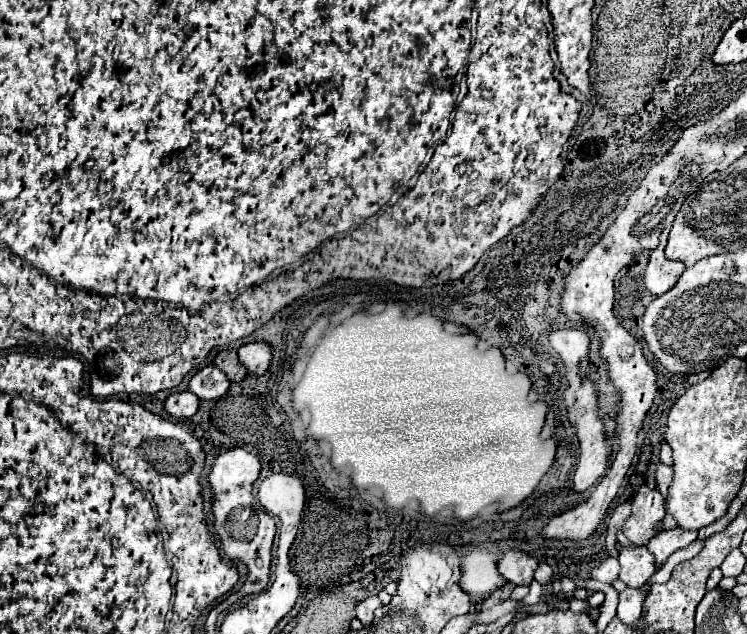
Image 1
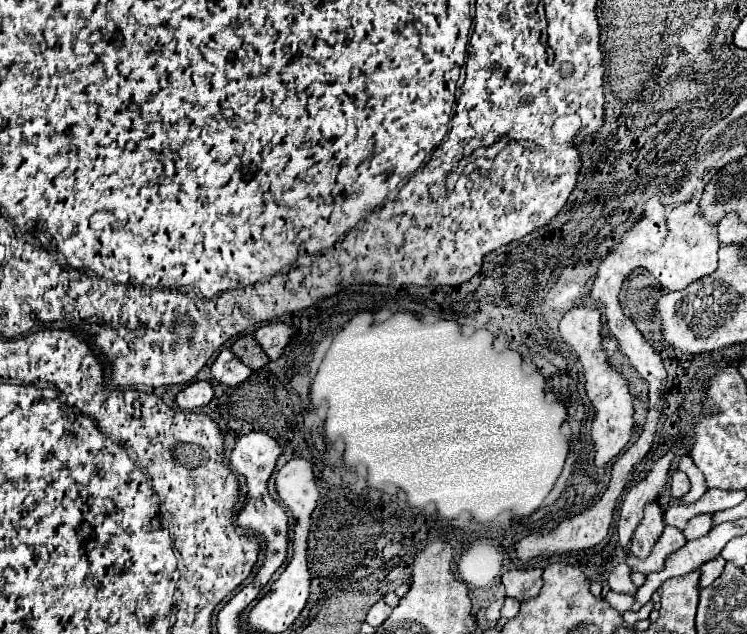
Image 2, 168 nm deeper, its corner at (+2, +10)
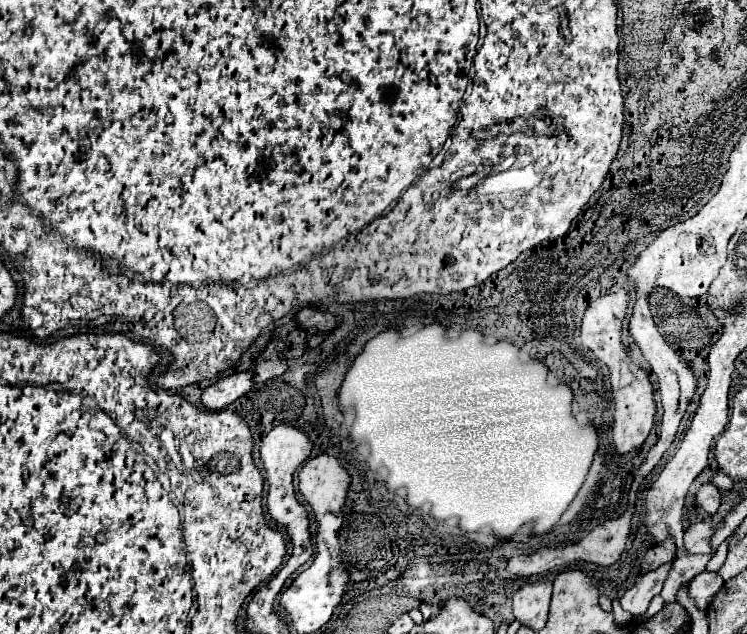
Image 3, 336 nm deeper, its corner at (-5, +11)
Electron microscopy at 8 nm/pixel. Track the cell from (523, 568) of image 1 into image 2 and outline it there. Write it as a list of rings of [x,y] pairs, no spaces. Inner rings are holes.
[[[514,568],[504,572],[502,584],[506,586],[506,596],[516,600],[534,598],[542,588],[542,570],[540,568]]]

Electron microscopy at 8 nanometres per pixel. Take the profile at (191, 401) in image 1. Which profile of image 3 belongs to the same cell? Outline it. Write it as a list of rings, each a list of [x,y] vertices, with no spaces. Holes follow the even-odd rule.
[[[251,371],[233,373],[213,385],[209,385],[207,389],[203,389],[203,405],[207,409],[219,411],[219,409],[225,409],[227,405],[231,405],[235,399],[249,393],[251,389],[253,389],[253,373]]]

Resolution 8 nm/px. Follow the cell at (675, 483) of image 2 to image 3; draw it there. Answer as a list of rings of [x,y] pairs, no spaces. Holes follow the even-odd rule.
[[[703,485],[697,493],[697,503],[707,513],[715,515],[719,511],[719,505],[721,505],[721,491],[715,485]]]

